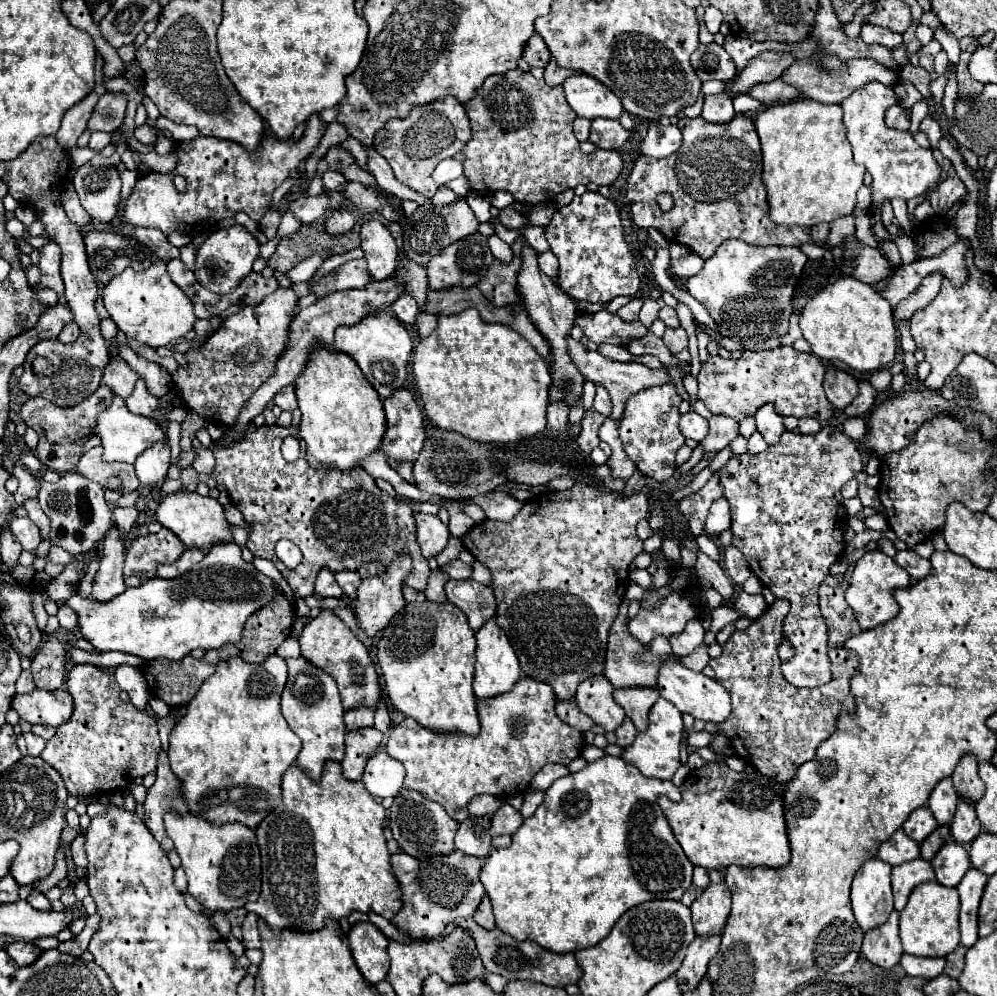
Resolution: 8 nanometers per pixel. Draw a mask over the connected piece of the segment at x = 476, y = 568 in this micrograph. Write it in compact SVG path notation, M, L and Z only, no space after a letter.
M475 560L473 563L473 581L479 581L483 585L491 585L491 573L489 573L489 569L485 569L485 565L479 563L478 560Z

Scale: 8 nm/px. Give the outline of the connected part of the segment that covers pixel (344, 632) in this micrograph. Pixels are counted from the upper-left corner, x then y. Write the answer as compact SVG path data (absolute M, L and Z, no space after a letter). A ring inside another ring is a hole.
M323 609L319 617L311 619L305 625L303 633L299 635L299 645L301 645L301 655L311 665L323 669L325 673L329 673L335 679L345 711L357 709L357 707L369 707L373 711L377 709L377 705L381 701L381 685L377 679L375 665L369 657L369 651L353 635L353 631L337 615L333 615L333 611Z

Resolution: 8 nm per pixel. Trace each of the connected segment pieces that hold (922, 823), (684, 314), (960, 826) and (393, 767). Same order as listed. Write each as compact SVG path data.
M919 807L919 809L915 809L915 811L909 815L909 819L907 819L905 825L903 825L903 831L909 833L909 837L911 837L913 841L921 843L921 841L923 841L929 833L933 833L937 827L939 827L939 823L937 823L937 819L933 817L933 813L931 813L927 807Z
M678 303L675 308L681 327L685 329L689 340L689 353L691 353L691 373L699 373L699 361L697 361L697 337L696 325L691 310L683 303Z
M961 799L957 805L955 819L951 823L951 839L961 845L969 845L979 833L981 833L981 823L977 821L975 805Z
M379 749L365 767L363 783L373 797L395 797L401 791L405 779L405 767L401 761L387 755L385 749Z

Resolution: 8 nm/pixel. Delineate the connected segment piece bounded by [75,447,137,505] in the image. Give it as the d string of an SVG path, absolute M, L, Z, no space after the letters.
M93 447L89 453L85 453L79 459L75 471L99 483L105 489L105 501L111 505L115 505L123 493L137 489L137 477L133 465L125 463L105 465L101 461L101 447Z

